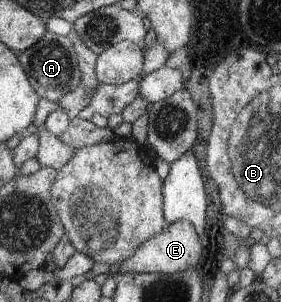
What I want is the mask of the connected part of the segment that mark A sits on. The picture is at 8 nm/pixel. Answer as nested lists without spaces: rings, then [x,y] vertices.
[[[55,33],[47,34],[31,48],[18,53],[18,59],[39,98],[58,102],[62,96],[80,85],[80,70],[76,59],[76,50],[69,36]]]

